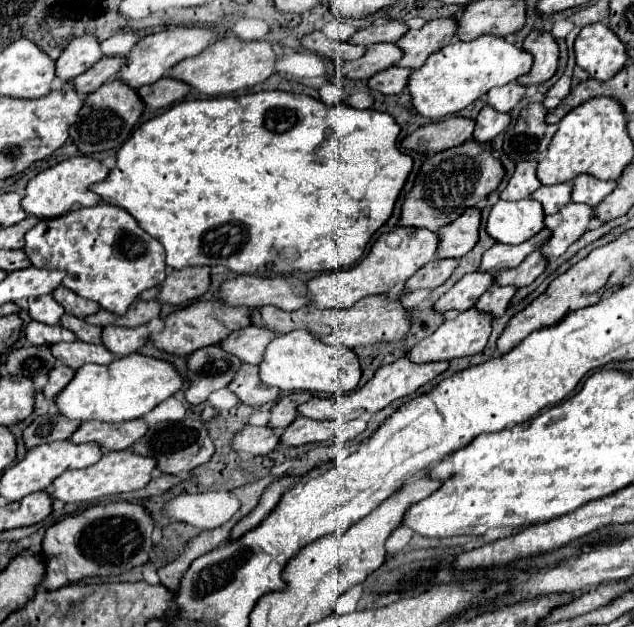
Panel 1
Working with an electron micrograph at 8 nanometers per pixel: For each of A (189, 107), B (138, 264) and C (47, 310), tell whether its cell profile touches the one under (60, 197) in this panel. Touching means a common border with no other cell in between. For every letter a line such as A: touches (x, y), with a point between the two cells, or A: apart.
A: touches (97, 182)
B: touches (71, 210)
C: apart

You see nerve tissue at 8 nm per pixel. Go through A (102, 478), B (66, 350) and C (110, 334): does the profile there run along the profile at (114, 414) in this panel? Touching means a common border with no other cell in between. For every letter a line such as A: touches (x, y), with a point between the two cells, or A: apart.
A: apart
B: touches (96, 363)
C: touches (127, 354)

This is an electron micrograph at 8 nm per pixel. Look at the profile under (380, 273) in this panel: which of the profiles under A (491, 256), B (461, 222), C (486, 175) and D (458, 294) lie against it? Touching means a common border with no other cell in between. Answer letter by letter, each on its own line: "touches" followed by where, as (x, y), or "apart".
A: apart
B: touches (438, 244)
C: touches (419, 227)
D: apart

